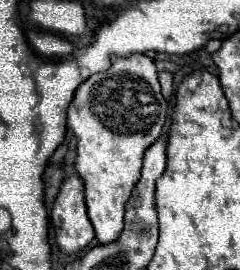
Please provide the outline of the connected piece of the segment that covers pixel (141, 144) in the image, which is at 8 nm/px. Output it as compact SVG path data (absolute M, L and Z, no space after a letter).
M146 54L112 58L112 66L84 80L68 108L68 128L78 138L74 168L84 180L88 218L100 244L120 236L124 204L140 178L144 152L162 136L168 102L162 96L158 70Z

